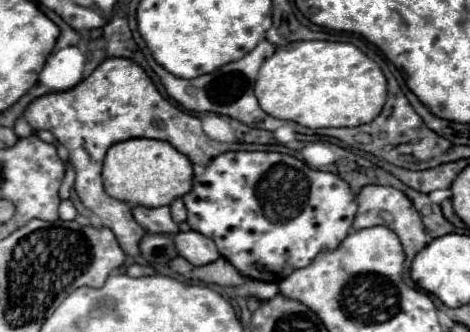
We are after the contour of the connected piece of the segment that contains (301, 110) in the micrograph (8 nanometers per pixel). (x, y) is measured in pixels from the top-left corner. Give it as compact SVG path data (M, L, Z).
M290 42L278 48L260 68L256 78L256 98L260 108L280 120L292 120L306 128L342 128L342 126L362 126L368 124L382 112L386 102L386 78L380 66L348 42Z

